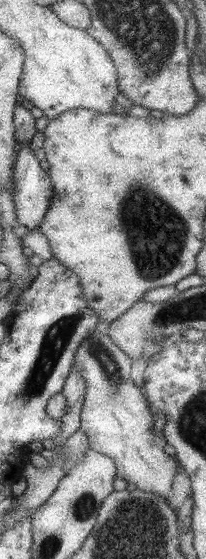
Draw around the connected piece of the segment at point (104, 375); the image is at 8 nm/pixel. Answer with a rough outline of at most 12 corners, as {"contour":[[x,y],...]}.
{"contour":[[100,328],[73,362],[78,430],[117,477],[167,502],[178,462]]}

